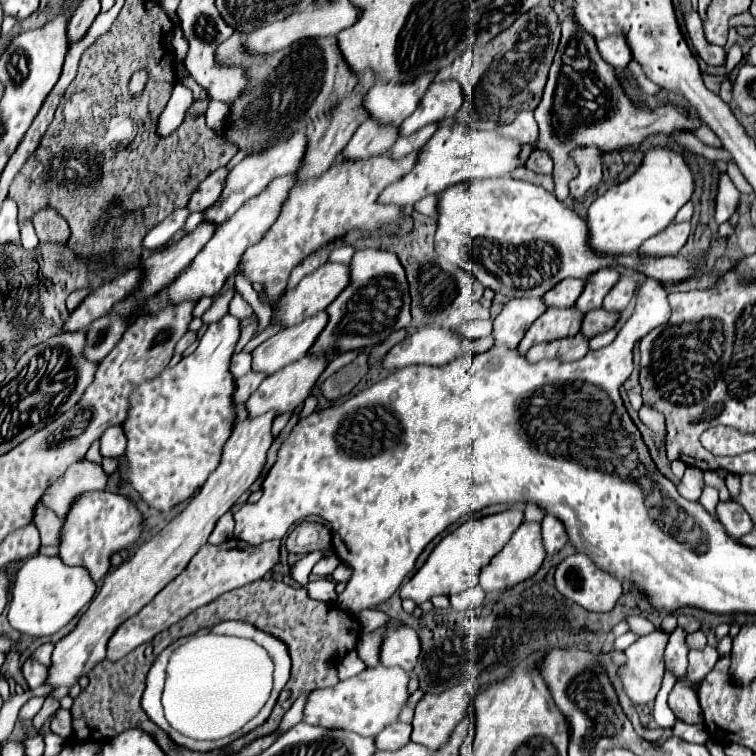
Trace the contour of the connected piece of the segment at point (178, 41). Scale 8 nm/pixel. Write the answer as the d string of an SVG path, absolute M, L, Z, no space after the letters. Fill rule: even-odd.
M181 28L175 30L171 44L173 44L173 50L175 50L175 58L177 58L177 62L183 62L185 56L187 56L189 44L187 44L187 40L185 40L185 36L183 36L183 32L181 32Z

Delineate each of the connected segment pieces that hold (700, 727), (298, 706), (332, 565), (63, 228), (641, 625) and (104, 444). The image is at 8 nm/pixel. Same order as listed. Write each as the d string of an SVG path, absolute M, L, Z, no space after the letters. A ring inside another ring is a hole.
M676 719L675 726L672 728L672 734L692 743L704 744L709 738L707 729L704 724L685 724L683 721Z
M303 692L303 694L295 700L295 704L289 708L289 712L283 716L283 722L281 722L281 728L283 728L283 730L289 730L289 728L293 728L293 724L297 724L297 722L303 720L305 698L309 698L309 692Z
M331 556L331 558L323 558L323 560L319 560L315 566L313 566L313 570L311 570L311 574L315 574L315 576L321 576L321 578L325 578L325 576L329 576L337 566L341 564L341 560L337 558L337 556Z
M45 208L41 212L35 212L33 214L33 226L35 226L35 232L39 236L41 242L65 242L69 240L69 224L65 222L65 218L51 210L51 208Z
M629 616L627 624L631 626L631 632L635 632L639 636L645 636L645 634L649 634L649 632L655 630L655 626L647 618L643 618L643 616Z
M113 426L101 436L101 456L103 458L123 456L125 446L127 446L127 438L125 438L121 426Z

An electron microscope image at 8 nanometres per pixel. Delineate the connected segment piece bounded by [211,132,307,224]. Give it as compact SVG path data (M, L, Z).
M297 132L293 134L289 140L285 140L285 144L275 144L273 148L267 148L265 152L255 152L255 154L249 154L243 162L239 162L227 176L227 184L223 188L223 194L221 198L211 206L215 208L215 224L223 224L225 220L229 220L249 198L257 196L259 192L263 192L269 184L269 180L275 180L279 176L285 176L285 174L291 174L291 172L297 172L301 162L303 162L303 156L305 156L305 150L307 150L307 136L305 132Z

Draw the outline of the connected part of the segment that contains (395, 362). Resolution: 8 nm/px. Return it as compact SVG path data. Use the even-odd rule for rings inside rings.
M423 326L417 328L403 342L395 344L387 352L383 366L387 370L397 370L411 364L445 366L459 356L459 350L461 338L455 332L437 326Z

